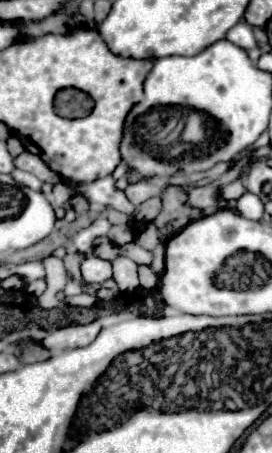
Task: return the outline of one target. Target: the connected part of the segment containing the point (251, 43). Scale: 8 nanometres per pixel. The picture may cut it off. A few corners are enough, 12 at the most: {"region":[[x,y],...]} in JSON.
{"region":[[244,19],[236,23],[228,35],[228,41],[244,49],[254,49],[256,39],[252,25]]}

